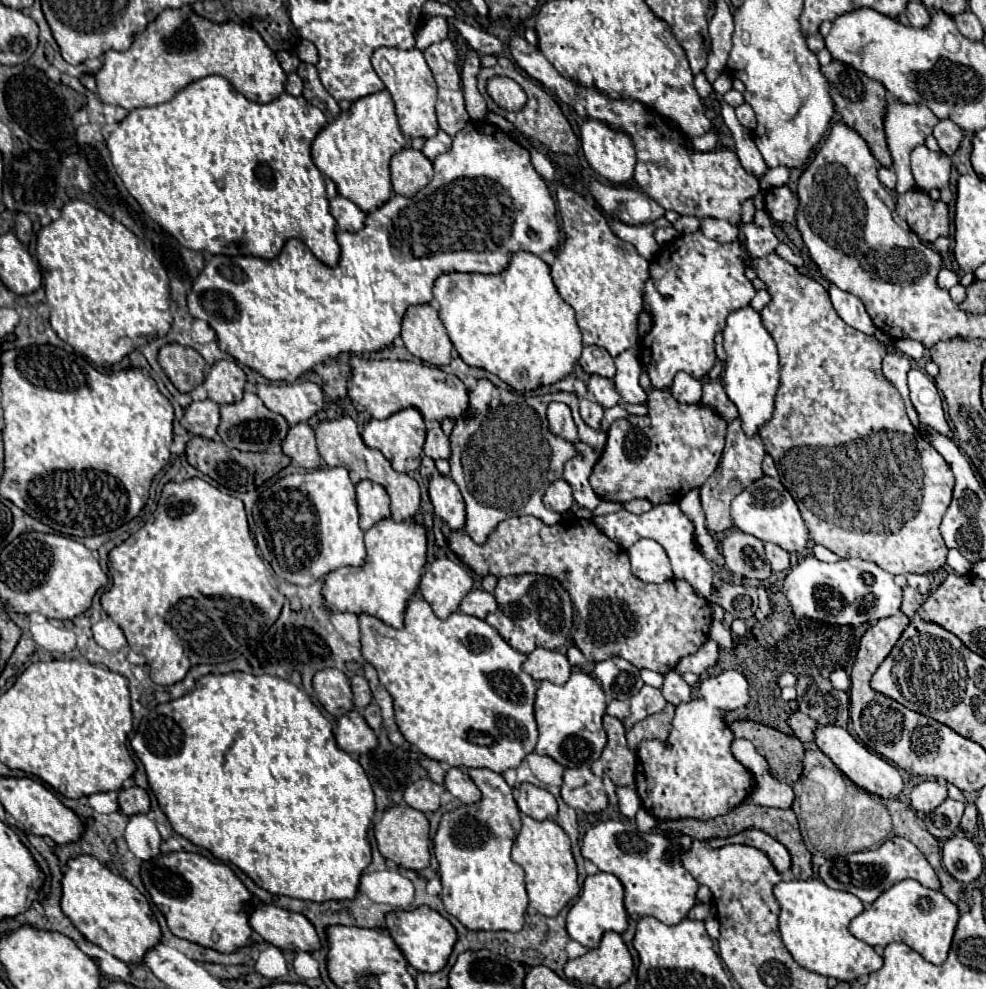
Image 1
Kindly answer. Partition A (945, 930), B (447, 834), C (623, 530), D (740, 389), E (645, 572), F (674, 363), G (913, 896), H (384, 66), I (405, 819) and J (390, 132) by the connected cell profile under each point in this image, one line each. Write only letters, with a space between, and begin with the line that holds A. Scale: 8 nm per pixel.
A G
B
C
D
E
F
H
I
J

